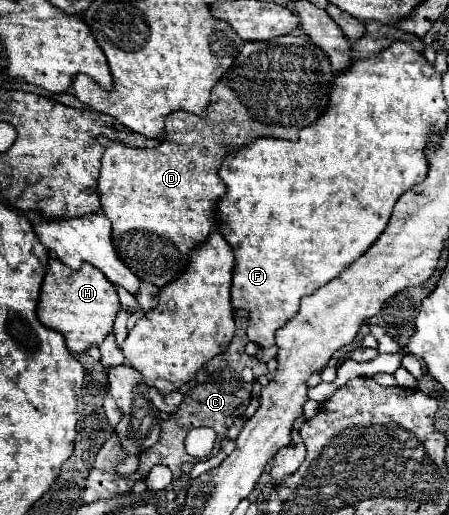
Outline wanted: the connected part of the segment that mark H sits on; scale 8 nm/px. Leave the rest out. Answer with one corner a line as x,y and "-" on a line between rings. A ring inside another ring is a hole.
51,259
51,269
47,271
47,283
41,285
41,297
37,305
37,317
49,329
63,333
67,349
77,355
89,347
99,347
113,329
113,321
121,309
117,287
107,281
107,277
95,267
83,263
81,271
71,271
63,267
59,259

